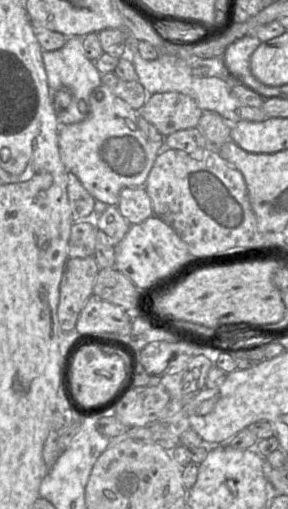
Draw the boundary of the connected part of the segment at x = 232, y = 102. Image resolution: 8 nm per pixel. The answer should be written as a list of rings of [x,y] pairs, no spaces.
[[[125,30],[127,54],[135,66],[137,81],[144,87],[149,95],[164,92],[179,92],[191,97],[202,111],[213,111],[220,114],[230,123],[238,121],[262,122],[269,117],[262,108],[254,108],[242,104],[232,93],[231,80],[223,80],[218,77],[197,77],[191,74],[191,67],[187,60],[171,56],[159,56],[154,60],[145,60],[141,57],[136,40]]]

